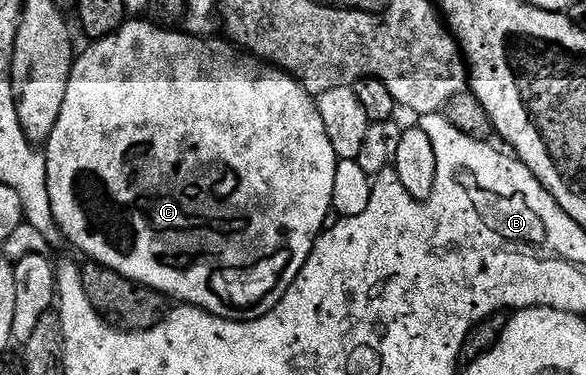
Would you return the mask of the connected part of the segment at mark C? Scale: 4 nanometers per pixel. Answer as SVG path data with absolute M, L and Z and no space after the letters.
M130 19L130 20L127 20L127 22L126 22L126 24L125 24L125 25L121 25L121 27L120 27L120 28L118 28L118 30L117 30L117 31L115 31L115 32L114 32L114 33L113 33L113 34L112 34L112 35L108 35L108 36L107 36L107 37L99 37L99 38L97 38L97 40L95 40L95 41L94 41L94 42L93 42L93 43L90 43L90 46L88 46L88 47L87 47L87 49L86 49L86 50L84 50L84 51L83 51L83 53L82 53L82 50L81 50L81 52L79 52L79 53L78 53L78 54L77 54L77 56L75 56L75 59L74 59L74 66L73 66L73 67L72 67L72 75L71 75L71 76L70 76L70 78L69 78L69 79L68 79L68 95L64 95L64 107L60 107L60 119L56 119L56 127L55 127L55 128L54 128L54 130L53 130L53 131L52 131L52 135L51 135L51 136L50 136L50 139L49 139L49 141L47 141L47 142L45 142L45 145L44 145L44 152L45 152L45 155L46 155L46 166L47 166L47 167L48 167L48 195L49 195L49 196L50 196L50 198L51 198L51 199L52 199L52 215L56 215L56 223L57 223L57 224L58 224L58 226L60 226L60 227L61 227L61 229L62 229L62 233L63 233L63 235L65 235L65 237L66 237L66 239L67 239L67 242L69 242L69 244L70 244L70 245L71 245L71 246L72 246L72 245L73 245L73 244L74 244L74 245L75 245L75 247L76 247L76 248L78 248L78 249L79 249L79 251L80 251L80 252L82 252L82 253L87 253L87 255L88 255L88 256L90 256L90 257L87 257L87 258L89 258L89 260L90 260L90 261L91 261L91 262L94 262L94 263L97 263L97 264L100 264L100 265L103 265L103 266L104 266L104 267L108 267L108 268L109 268L109 269L111 269L111 270L112 270L112 271L116 271L116 272L117 272L117 273L119 273L119 274L120 274L120 275L124 275L124 276L125 276L125 277L127 277L127 278L128 278L128 279L132 279L132 280L133 280L133 281L139 281L139 282L140 282L140 284L142 284L142 285L146 285L146 286L147 286L147 287L149 287L149 288L150 288L150 289L155 289L155 290L156 290L156 291L157 291L157 292L158 292L158 293L164 293L164 294L166 294L166 296L167 296L167 298L170 298L170 299L173 299L173 300L174 300L174 297L175 297L175 299L176 299L176 300L178 300L178 301L175 301L175 302L178 302L178 303L185 303L185 304L187 304L187 305L193 305L193 306L194 306L194 308L196 308L196 309L205 309L205 310L206 310L206 312L208 312L208 313L211 313L211 314L212 314L212 315L216 315L216 316L217 316L217 317L223 317L223 318L224 318L224 319L228 319L228 320L229 320L229 321L255 321L255 319L257 319L257 317L263 317L263 316L264 316L264 315L265 315L265 314L266 314L266 313L270 313L270 312L271 312L271 311L273 311L273 310L274 310L274 308L275 308L275 307L276 307L276 306L277 306L277 305L278 305L278 304L279 304L279 303L280 303L280 299L281 299L281 298L282 298L282 296L284 296L284 294L285 294L285 293L286 293L286 292L287 292L287 291L288 291L288 287L289 287L289 286L290 286L290 284L291 284L291 283L292 283L292 282L294 282L294 281L295 281L295 277L296 277L296 275L298 275L298 274L299 274L299 273L300 273L300 271L301 271L301 270L302 270L302 269L303 269L303 267L304 267L304 263L306 263L306 262L307 262L307 259L308 259L308 255L310 255L310 254L311 254L311 251L313 251L313 249L314 249L314 245L315 245L315 243L316 243L316 241L317 241L317 240L318 240L318 236L319 236L319 234L320 234L320 233L321 233L321 232L323 232L323 229L324 229L324 228L325 228L325 225L326 225L326 224L327 224L327 221L326 221L326 219L327 219L327 217L328 217L328 215L329 215L329 216L330 216L330 214L331 214L331 211L332 211L332 208L333 208L333 205L332 205L332 203L331 203L331 201L332 201L332 190L333 190L333 188L334 188L334 186L335 186L335 177L336 177L336 167L337 167L337 166L338 166L338 163L339 163L339 159L338 159L338 157L337 157L337 156L336 156L336 155L335 155L335 151L334 151L334 150L333 150L333 148L332 148L332 143L331 143L331 140L330 140L330 138L329 138L329 137L328 137L328 133L327 133L327 132L326 132L326 130L325 130L325 128L324 128L324 121L323 121L323 120L322 120L322 118L321 118L321 116L320 116L320 111L319 111L319 107L318 107L318 102L317 102L317 98L316 98L316 97L315 97L315 96L314 96L314 95L313 95L313 94L311 94L311 93L309 93L309 92L307 92L307 90L306 90L306 89L305 89L305 87L304 87L304 86L303 86L303 85L301 85L301 84L299 84L299 82L298 82L298 81L297 81L297 80L295 80L295 78L294 78L294 77L292 77L292 76L291 76L291 75L290 75L290 74L289 74L289 73L283 73L283 72L281 72L281 71L279 71L279 70L278 70L278 69L277 69L277 68L274 68L274 67L271 67L271 66L270 66L270 65L269 65L269 64L266 64L266 63L263 63L263 62L262 62L262 61L261 61L261 60L259 60L259 58L257 58L257 57L255 57L255 56L253 56L253 55L251 55L251 54L250 54L250 53L249 53L249 52L246 52L246 51L243 51L243 50L242 50L242 49L241 49L241 48L238 48L238 47L235 47L235 46L234 46L234 45L233 45L233 44L231 44L231 42L230 42L230 41L229 41L229 40L226 40L226 39L221 39L221 40L222 40L222 41L210 41L210 40L214 40L214 39L207 39L207 38L206 38L206 37L205 37L205 36L202 36L202 35L195 35L195 34L193 34L193 33L188 33L188 32L185 32L185 31L179 31L179 30L178 30L178 29L177 29L177 28L174 28L174 27L159 27L159 26L158 26L158 25L157 25L157 24L154 24L154 22L153 22L153 21L151 21L151 20L149 20L149 19Z

